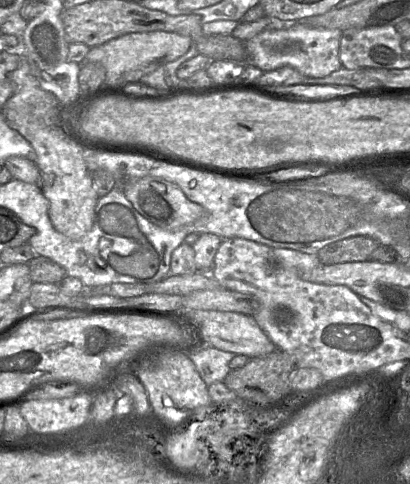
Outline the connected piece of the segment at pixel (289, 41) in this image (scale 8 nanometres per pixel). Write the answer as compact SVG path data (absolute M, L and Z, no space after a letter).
M298 22L263 31L244 42L247 65L253 65L263 72L289 66L305 77L326 77L342 67L339 58L341 36L339 29L313 28Z

